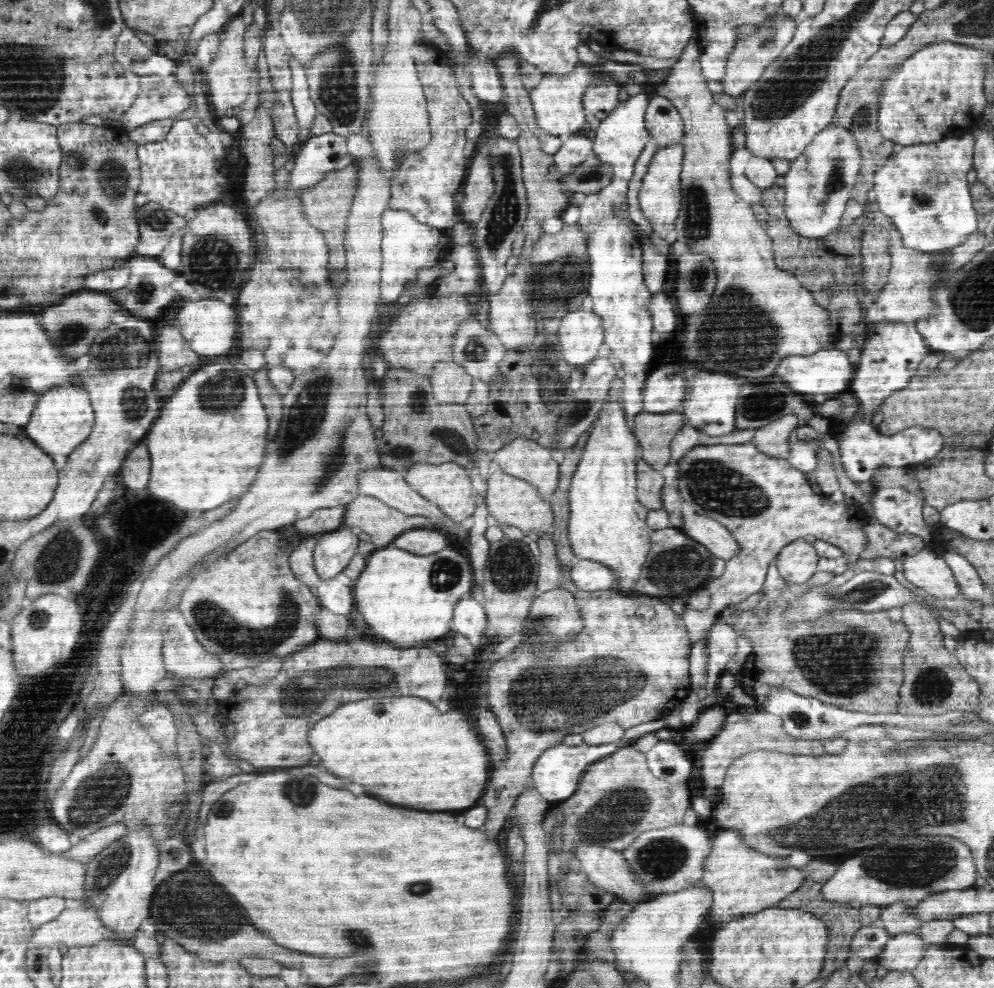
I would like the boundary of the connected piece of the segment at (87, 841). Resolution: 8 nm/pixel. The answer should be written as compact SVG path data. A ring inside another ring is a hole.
M123 822L100 828L94 834L81 838L76 846L72 845L66 852L65 856L76 862L89 864L91 860L110 843L116 839L126 836L129 828Z

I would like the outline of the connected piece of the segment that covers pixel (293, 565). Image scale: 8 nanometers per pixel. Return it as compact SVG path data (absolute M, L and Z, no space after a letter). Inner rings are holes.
M314 533L304 536L289 556L290 568L294 571L294 575L302 578L302 583L308 588L320 584L318 573L315 572L313 556L315 546L322 535L323 533Z

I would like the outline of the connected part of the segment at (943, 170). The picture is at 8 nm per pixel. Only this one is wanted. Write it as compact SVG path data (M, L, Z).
M971 132L935 143L914 144L904 147L901 152L892 153L885 164L874 175L873 190L879 212L891 221L902 234L906 248L920 252L940 252L962 244L966 236L976 232L976 209L974 209L971 188L966 174L973 166L975 138Z

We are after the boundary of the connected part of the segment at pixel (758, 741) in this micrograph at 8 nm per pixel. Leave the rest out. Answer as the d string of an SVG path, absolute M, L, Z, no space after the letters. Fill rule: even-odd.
M757 708L753 712L748 712L747 719L742 722L725 723L719 733L710 740L708 748L702 752L700 762L696 762L697 773L701 774L704 787L708 792L718 790L726 778L728 766L740 758L743 754L757 750L775 750L791 755L821 755L824 754L824 745L820 745L822 752L818 752L818 742L804 741L804 739L794 739L786 735L786 730L782 727L782 717L770 714L768 711ZM700 768L700 770L698 770Z

